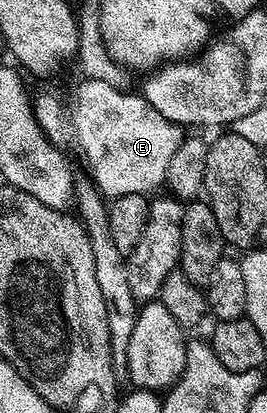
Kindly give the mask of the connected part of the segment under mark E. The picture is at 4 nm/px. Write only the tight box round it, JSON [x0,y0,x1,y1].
[34,79,184,199]

